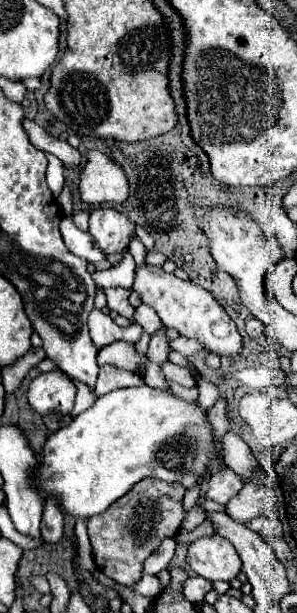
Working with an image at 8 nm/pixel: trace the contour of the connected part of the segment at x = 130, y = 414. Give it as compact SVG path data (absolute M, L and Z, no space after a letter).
M149 385L115 389L103 397L97 397L93 407L73 417L63 429L53 433L43 449L37 485L45 495L55 495L61 507L73 517L89 519L103 513L111 503L123 497L135 483L145 477L155 477L167 483L181 483L185 489L193 489L205 477L209 467L221 471L225 459L221 449L217 451L217 437L207 421L207 411L197 401L185 401L171 389L155 389Z

